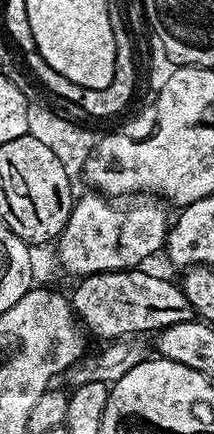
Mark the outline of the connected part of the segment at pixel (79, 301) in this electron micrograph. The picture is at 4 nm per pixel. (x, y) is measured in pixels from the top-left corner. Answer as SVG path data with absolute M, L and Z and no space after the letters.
M137 267L135 269L123 269L122 271L110 271L109 273L92 273L89 277L83 278L79 282L80 285L77 287L73 293L70 293L70 300L72 303L72 308L76 311L76 316L83 328L87 330L89 334L92 333L96 337L101 337L101 342L111 343L117 339L128 339L133 335L140 335L136 333L148 333L153 329L153 331L159 331L164 328L166 325L173 325L174 323L178 323L179 321L191 321L193 320L194 314L192 312L192 305L186 299L186 295L184 294L183 288L179 284L176 285L172 281L167 281L164 277L155 277L152 273L143 273L145 270L143 268Z

